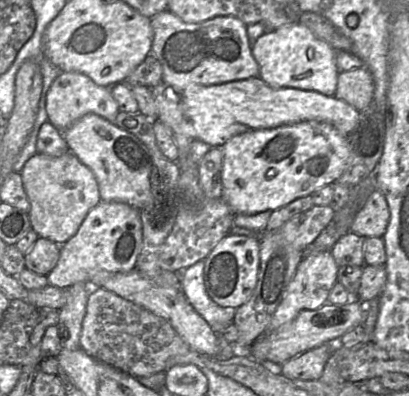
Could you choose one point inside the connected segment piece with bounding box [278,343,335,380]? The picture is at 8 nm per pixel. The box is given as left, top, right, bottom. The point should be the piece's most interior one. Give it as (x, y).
(309, 365)

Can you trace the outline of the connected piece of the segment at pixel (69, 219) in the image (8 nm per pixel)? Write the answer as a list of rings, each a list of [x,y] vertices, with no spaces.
[[[71,151],[61,156],[35,153],[20,172],[30,203],[28,213],[31,228],[39,237],[58,245],[73,237],[88,212],[100,201],[100,193],[93,172]]]

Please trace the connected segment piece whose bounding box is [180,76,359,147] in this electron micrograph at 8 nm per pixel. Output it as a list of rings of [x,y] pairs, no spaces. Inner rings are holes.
[[[259,76],[219,85],[190,85],[181,93],[183,110],[196,131],[196,139],[210,146],[223,146],[238,134],[316,120],[330,124],[349,136],[359,120],[359,111],[335,96],[295,88],[274,88]]]

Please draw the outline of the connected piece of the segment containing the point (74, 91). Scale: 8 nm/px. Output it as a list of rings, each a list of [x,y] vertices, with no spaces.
[[[61,72],[47,93],[46,112],[48,122],[60,132],[65,131],[75,121],[88,113],[97,114],[114,123],[119,109],[110,88],[96,84],[89,76],[83,73]]]

